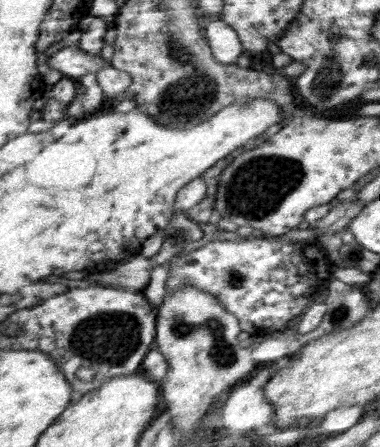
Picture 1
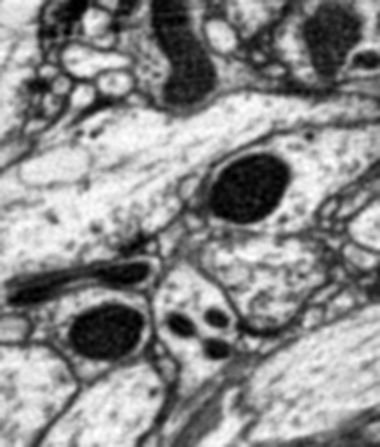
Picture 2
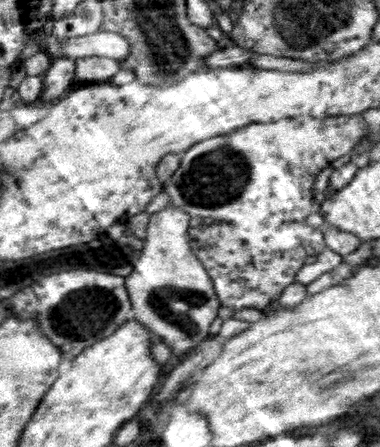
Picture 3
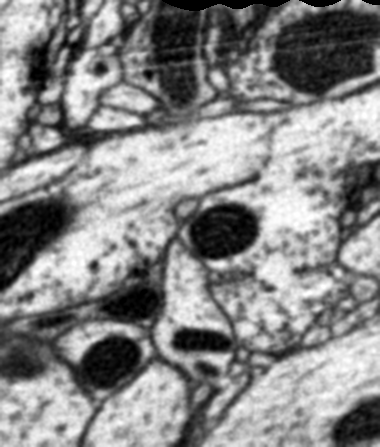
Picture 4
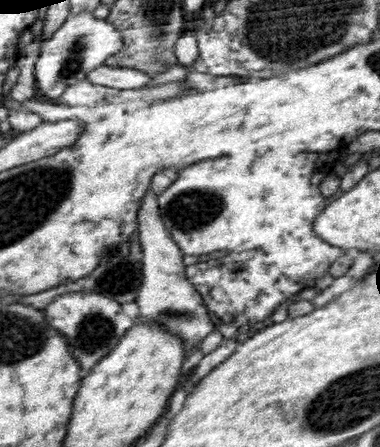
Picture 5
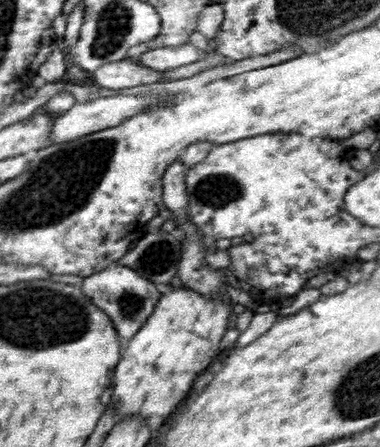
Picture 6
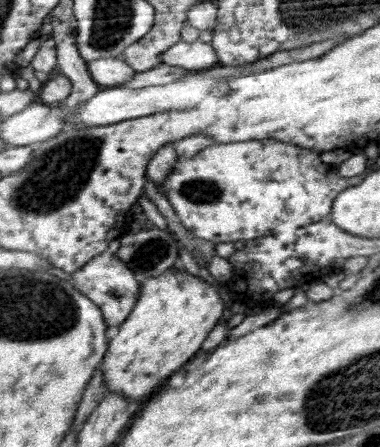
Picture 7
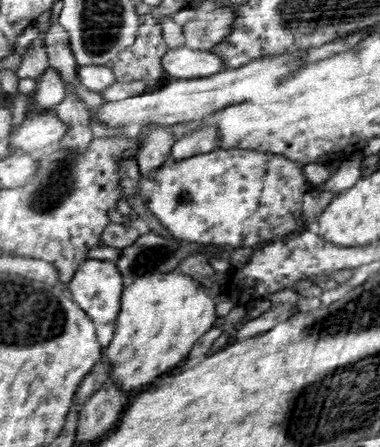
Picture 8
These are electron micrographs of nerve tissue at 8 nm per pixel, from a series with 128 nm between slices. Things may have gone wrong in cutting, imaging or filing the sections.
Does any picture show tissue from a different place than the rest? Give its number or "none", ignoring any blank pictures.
none

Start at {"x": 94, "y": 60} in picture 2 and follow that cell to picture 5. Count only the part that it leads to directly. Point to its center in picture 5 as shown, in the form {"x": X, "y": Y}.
{"x": 118, "y": 78}

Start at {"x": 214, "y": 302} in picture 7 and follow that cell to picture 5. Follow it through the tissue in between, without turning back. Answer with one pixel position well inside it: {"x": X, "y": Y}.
{"x": 123, "y": 395}

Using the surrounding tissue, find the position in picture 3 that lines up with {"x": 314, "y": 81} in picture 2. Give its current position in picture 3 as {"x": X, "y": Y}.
{"x": 293, "y": 66}

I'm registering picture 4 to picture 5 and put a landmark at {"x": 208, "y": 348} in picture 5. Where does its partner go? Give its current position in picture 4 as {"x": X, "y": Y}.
{"x": 228, "y": 370}

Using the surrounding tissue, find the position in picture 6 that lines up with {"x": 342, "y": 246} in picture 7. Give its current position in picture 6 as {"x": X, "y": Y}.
{"x": 355, "y": 235}

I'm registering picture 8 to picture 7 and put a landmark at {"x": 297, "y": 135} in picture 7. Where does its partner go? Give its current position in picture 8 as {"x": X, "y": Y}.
{"x": 288, "y": 147}

